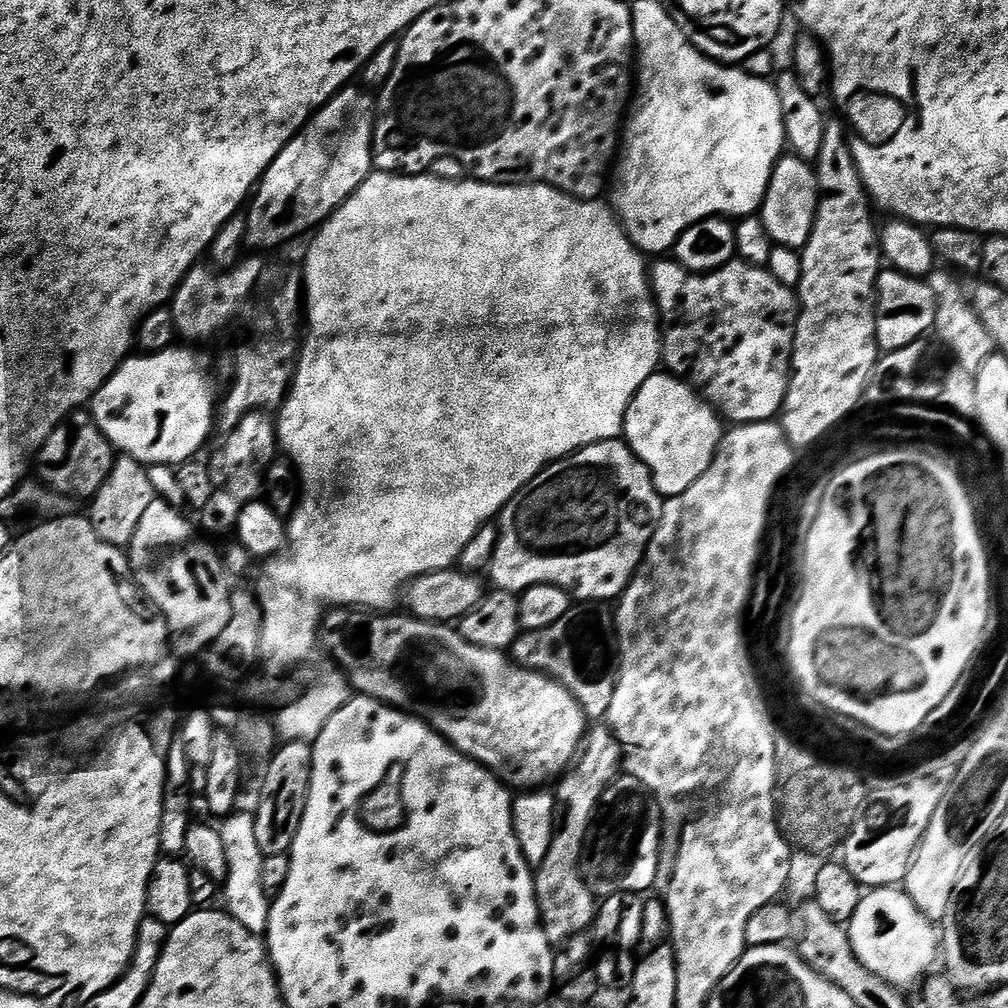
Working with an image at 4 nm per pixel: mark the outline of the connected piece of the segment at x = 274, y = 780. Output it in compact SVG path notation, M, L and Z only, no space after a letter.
M303 740L281 743L271 753L268 762L268 769L264 772L264 785L260 788L260 805L254 808L254 834L258 838L260 851L265 856L288 854L291 853L296 831L302 822L308 797L312 773L312 744Z

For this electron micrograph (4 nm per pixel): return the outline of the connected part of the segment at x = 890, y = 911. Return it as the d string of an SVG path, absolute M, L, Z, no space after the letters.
M900 886L865 891L858 902L858 910L854 910L851 920L846 924L853 954L860 960L862 966L897 990L912 988L916 983L917 987L933 971L932 963L935 960L937 963L938 960L938 936L937 933L936 936L932 933L932 928L934 928L933 921L920 913L907 892Z

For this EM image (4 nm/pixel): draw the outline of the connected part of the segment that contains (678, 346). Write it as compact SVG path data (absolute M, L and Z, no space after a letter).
M660 258L655 265L650 268L650 291L656 301L659 312L660 327L662 329L662 364L671 375L679 376L685 384L692 385L725 421L733 425L741 424L763 424L772 422L779 417L784 399L788 393L788 377L792 371L792 334L798 315L798 296L793 289L788 288L778 278L774 278L767 267L746 264L743 260L733 259L731 264L723 264L721 268L716 268L713 272L689 272L681 264L677 264L675 259Z

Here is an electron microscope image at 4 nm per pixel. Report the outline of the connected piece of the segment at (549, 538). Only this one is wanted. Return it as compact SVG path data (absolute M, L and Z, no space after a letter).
M623 439L603 440L597 444L591 444L573 452L565 460L555 460L547 468L543 468L522 490L518 490L518 494L514 494L514 498L510 498L510 502L498 517L496 548L492 552L492 558L487 565L486 572L492 575L493 582L504 592L519 594L530 586L553 584L580 602L615 601L624 593L624 589L628 587L632 577L636 575L636 569L644 561L644 552L648 549L648 544L656 533L656 523L662 518L663 509L664 500L652 484L652 475L648 473L648 467L632 453L632 449Z

